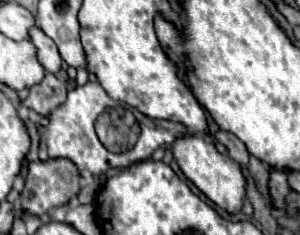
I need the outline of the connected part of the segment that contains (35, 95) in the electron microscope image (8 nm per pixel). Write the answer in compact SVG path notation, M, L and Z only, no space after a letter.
M45 74L45 78L35 84L35 88L29 88L29 96L21 102L21 106L45 116L51 112L51 108L59 108L63 100L67 100L65 84L59 82L53 74Z

